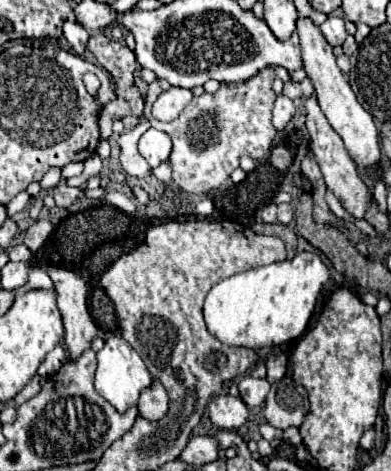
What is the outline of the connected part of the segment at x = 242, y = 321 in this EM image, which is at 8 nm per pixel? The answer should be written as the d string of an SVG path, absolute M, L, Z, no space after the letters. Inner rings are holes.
M299 252L291 262L253 268L217 282L203 306L207 330L229 346L273 348L299 338L313 314L317 296L329 280L329 268L313 252Z

